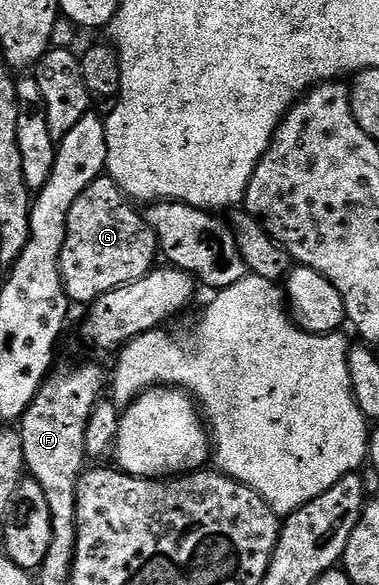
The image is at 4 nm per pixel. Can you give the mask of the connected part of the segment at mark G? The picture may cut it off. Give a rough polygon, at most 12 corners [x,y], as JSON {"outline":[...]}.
{"outline":[[112,177],[81,191],[59,260],[90,303],[156,268],[159,241]]}

